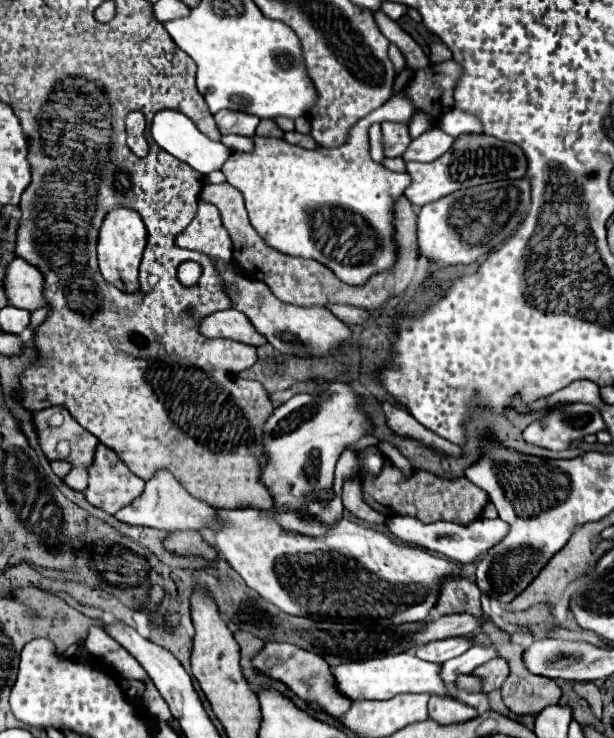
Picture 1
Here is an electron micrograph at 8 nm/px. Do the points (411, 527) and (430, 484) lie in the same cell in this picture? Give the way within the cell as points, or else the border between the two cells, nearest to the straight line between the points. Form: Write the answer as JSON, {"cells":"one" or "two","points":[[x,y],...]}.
{"cells":"two","points":[[387,518],[391,516],[410,516],[411,518],[417,518],[417,520],[420,520],[424,523],[446,520],[457,524],[467,525],[483,517]]}

